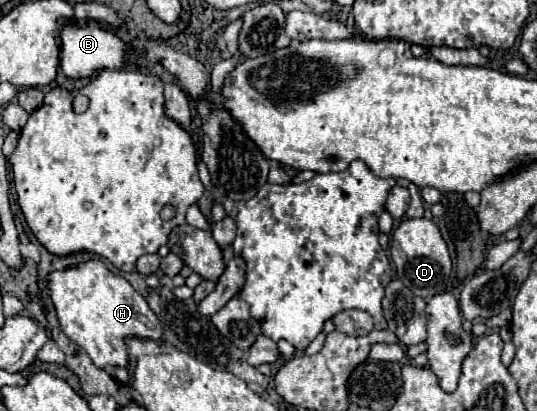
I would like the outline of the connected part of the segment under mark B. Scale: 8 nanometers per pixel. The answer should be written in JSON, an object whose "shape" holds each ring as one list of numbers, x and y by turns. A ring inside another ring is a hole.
{"shape":[[98,22,64,26,60,34,60,42,62,42,60,68,68,78,84,78,84,76,90,76,98,68,122,68,126,54,130,60,136,60,136,54,132,54,130,48,126,52,124,42,114,32,108,32,106,26]]}

